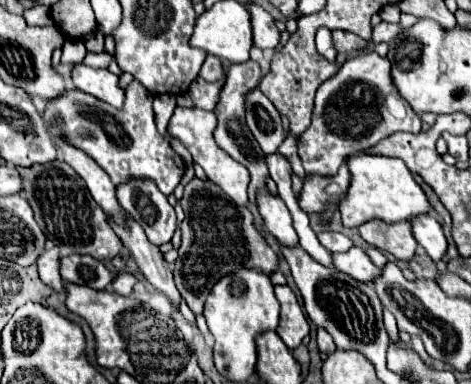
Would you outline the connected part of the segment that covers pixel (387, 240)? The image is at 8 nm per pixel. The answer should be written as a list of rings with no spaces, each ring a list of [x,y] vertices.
[[[375,218],[373,222],[365,222],[359,226],[359,232],[365,242],[375,246],[377,250],[389,252],[399,260],[409,260],[415,254],[417,240],[413,238],[409,222],[395,222],[389,226]]]

